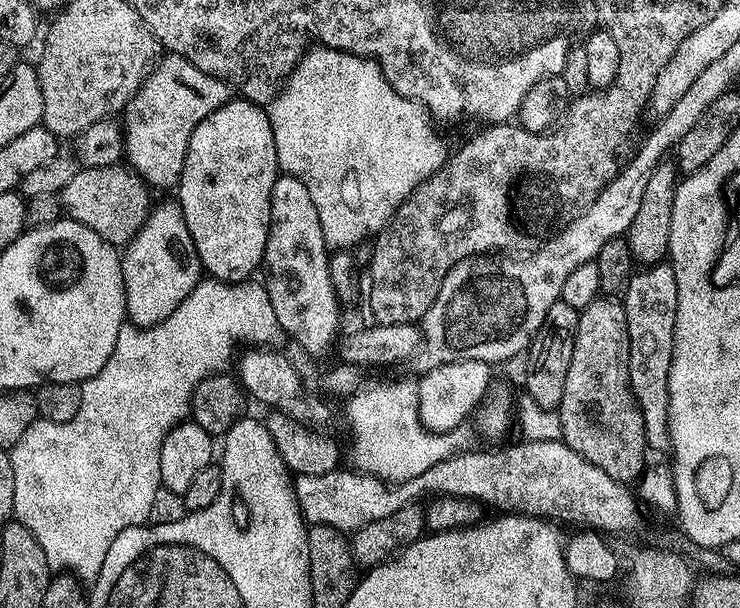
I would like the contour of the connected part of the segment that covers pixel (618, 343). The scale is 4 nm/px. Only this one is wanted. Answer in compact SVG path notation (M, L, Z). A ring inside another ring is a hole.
M598 298L590 306L579 309L578 334L574 338L574 358L570 358L570 371L566 373L566 386L562 393L558 413L561 420L561 437L586 462L594 462L610 474L610 478L621 482L636 482L646 467L644 452L649 451L644 433L642 410L630 386L630 338L626 330L626 310L616 298Z

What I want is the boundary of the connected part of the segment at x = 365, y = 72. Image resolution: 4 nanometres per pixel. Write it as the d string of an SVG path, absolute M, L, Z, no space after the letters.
M323 46L309 47L302 59L296 63L296 69L293 70L283 91L272 101L267 113L274 130L274 146L278 154L280 172L298 178L298 182L306 186L310 199L314 201L314 207L318 209L318 222L322 222L324 241L332 250L352 250L355 244L362 243L367 236L368 239L375 237L376 233L381 232L390 222L390 218L398 210L398 206L402 206L407 196L426 178L433 176L444 165L446 159L445 152L442 152L441 146L436 143L430 132L429 113L415 100L399 96L390 86L390 82L386 82L375 60L366 60L363 56L356 56L352 52L339 52Z

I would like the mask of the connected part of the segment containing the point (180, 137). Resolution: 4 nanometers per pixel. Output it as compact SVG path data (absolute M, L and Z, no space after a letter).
M165 55L155 68L145 77L140 89L132 95L132 101L122 113L126 127L126 160L133 172L139 173L144 180L156 190L159 188L175 189L180 182L182 166L186 162L186 150L190 146L190 134L194 134L194 126L202 122L214 110L227 103L230 89L224 80L207 76L198 66L186 62L181 56Z

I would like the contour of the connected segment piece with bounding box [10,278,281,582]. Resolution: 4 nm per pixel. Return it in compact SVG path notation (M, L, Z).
M202 278L196 283L194 290L190 290L190 294L186 294L186 298L182 298L178 310L174 310L174 314L170 314L170 318L166 318L162 323L141 330L135 324L125 322L122 330L118 330L118 342L114 342L114 354L110 354L106 366L102 366L99 374L91 376L89 380L80 384L82 410L78 410L78 414L74 414L74 418L70 422L61 424L37 418L34 426L30 426L30 430L26 430L26 434L22 434L22 438L10 450L12 469L14 470L14 516L19 523L25 524L30 530L30 534L34 534L34 538L38 538L38 546L42 546L42 554L46 554L49 568L72 571L84 582L95 581L96 575L102 570L102 562L106 562L106 554L110 550L110 545L114 543L114 538L118 538L118 534L122 534L122 530L133 528L139 524L147 524L149 521L153 524L178 522L183 516L188 515L181 493L162 490L160 483L162 442L168 431L189 415L194 386L198 386L198 382L202 378L223 373L227 369L224 367L232 360L232 340L258 340L262 343L259 345L264 346L267 345L264 344L267 340L281 335L280 323L274 310L266 306L265 285L252 283L256 282L226 284L221 280Z

